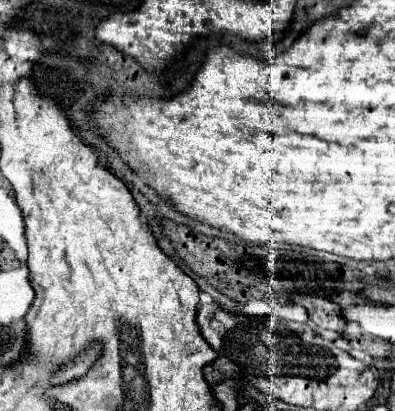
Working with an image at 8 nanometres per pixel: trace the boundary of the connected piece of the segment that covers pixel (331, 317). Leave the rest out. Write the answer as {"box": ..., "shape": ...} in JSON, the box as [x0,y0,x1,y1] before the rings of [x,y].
{"box":[290,293,344,333],"shape":[[[290,293],[290,301],[304,305],[308,311],[308,317],[322,329],[342,333],[344,323],[340,319],[340,311],[336,303],[318,295],[310,295],[310,293]]]}

